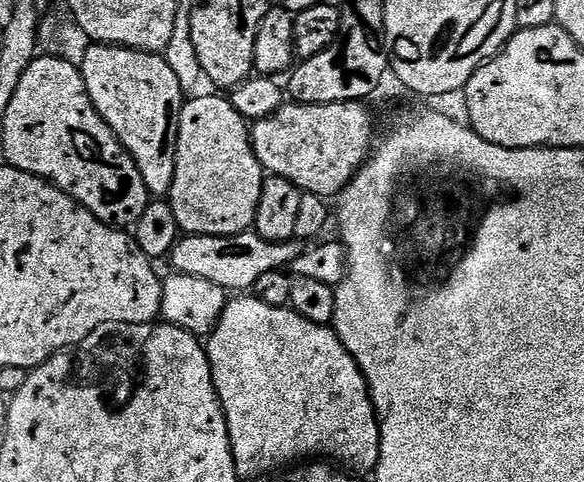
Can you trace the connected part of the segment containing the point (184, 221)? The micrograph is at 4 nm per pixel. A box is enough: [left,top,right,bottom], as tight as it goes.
[170,93,266,236]

